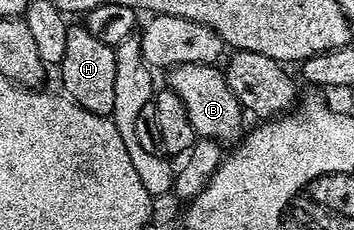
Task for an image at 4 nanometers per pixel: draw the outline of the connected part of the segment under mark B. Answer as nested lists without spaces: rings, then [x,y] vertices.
[[[209,62],[181,64],[170,67],[169,74],[169,89],[181,96],[181,102],[185,104],[185,112],[189,116],[189,124],[193,124],[199,138],[214,138],[219,143],[228,144],[240,137],[244,129],[245,111],[237,96],[233,96],[233,88],[229,88],[226,73],[218,65]]]

